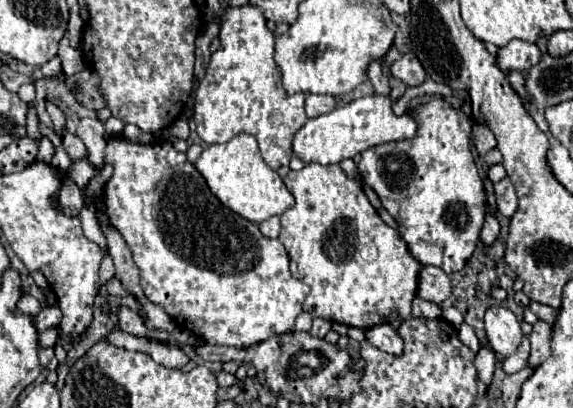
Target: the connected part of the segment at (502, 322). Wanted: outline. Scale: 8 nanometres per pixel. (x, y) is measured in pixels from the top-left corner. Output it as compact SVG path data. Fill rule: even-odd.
M495 305L485 311L485 331L491 349L501 357L515 353L523 337L517 317L503 305Z

